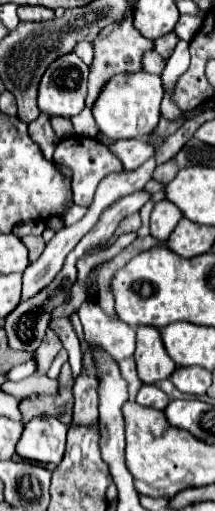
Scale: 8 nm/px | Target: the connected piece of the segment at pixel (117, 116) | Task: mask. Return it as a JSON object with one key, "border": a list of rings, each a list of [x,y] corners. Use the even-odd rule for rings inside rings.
{"border":[[[145,71],[119,73],[109,79],[93,103],[93,117],[99,131],[111,139],[133,139],[149,135],[159,123],[159,105],[163,99],[161,77]]]}

